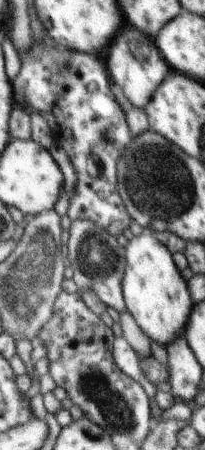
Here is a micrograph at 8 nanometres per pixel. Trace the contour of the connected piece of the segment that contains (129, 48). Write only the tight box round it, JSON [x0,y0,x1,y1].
[106,29,172,109]

